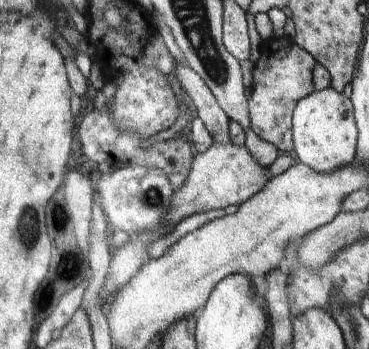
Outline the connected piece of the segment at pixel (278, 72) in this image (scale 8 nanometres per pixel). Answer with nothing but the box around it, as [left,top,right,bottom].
[247,35,317,153]

